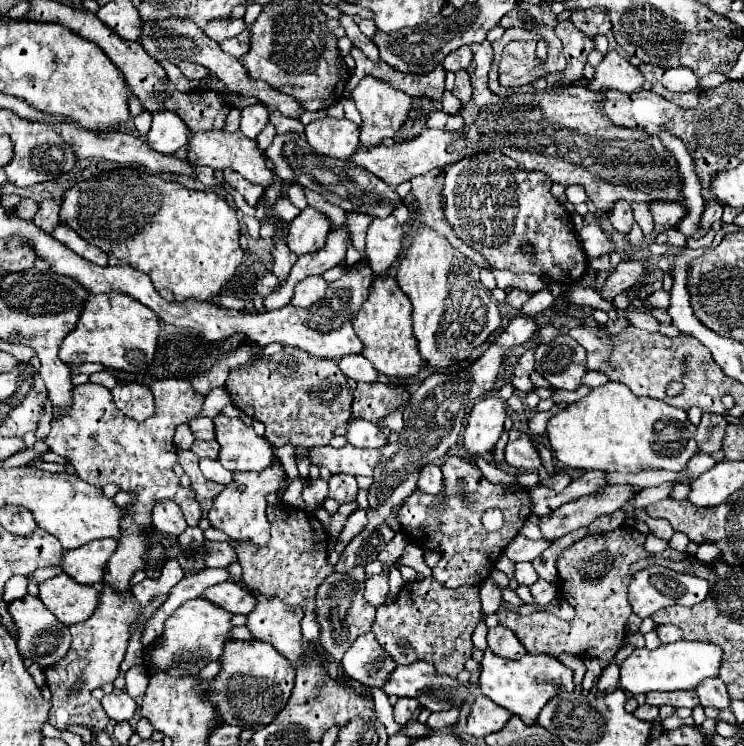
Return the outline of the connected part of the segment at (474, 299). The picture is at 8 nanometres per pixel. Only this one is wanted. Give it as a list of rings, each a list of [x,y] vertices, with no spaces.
[[[422,225],[412,237],[412,245],[400,261],[396,281],[414,305],[414,337],[418,339],[422,359],[430,367],[442,369],[466,359],[474,347],[482,345],[498,329],[498,301],[480,283],[478,271],[480,267],[476,263],[470,263],[470,259],[432,227]]]

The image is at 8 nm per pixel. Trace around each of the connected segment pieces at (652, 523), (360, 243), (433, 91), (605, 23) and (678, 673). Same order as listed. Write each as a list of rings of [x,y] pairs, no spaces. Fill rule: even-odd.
[[[644,508],[635,509],[634,515],[643,520],[648,525],[650,533],[660,539],[670,540],[674,534],[671,524],[666,519],[652,518],[646,514]]]
[[[348,213],[348,219],[350,219],[350,229],[352,229],[352,245],[354,249],[358,249],[360,255],[364,255],[364,237],[366,237],[366,229],[372,217],[362,215],[362,213]]]
[[[360,49],[350,51],[350,55],[356,61],[356,69],[352,77],[346,83],[345,92],[351,93],[364,75],[372,75],[376,79],[382,79],[390,83],[392,87],[404,91],[412,97],[430,97],[430,99],[442,99],[444,93],[444,67],[438,63],[430,75],[402,75],[402,71],[396,71],[394,67],[388,67],[382,61],[370,61],[366,59]]]
[[[592,7],[592,9],[580,9],[580,11],[574,11],[570,21],[588,37],[596,37],[596,35],[608,35],[610,33],[610,19],[606,15],[604,9],[600,7]]]
[[[676,641],[660,645],[656,649],[634,649],[620,665],[618,687],[630,691],[632,695],[650,693],[650,691],[678,691],[678,689],[696,689],[696,685],[706,677],[716,677],[722,661],[722,649],[712,643],[702,641]]]

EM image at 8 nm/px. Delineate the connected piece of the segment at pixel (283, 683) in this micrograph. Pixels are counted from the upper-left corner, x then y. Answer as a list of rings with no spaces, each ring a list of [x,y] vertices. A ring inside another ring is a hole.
[[[230,639],[222,653],[222,671],[216,675],[212,683],[212,703],[216,705],[220,717],[228,725],[252,727],[260,729],[272,723],[280,709],[290,699],[294,687],[294,667],[280,655],[270,643],[252,639],[252,641],[236,641]]]

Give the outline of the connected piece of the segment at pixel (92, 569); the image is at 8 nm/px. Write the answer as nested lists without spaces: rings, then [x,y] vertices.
[[[96,539],[76,551],[66,551],[62,557],[64,573],[82,585],[100,583],[106,561],[116,551],[116,545],[116,539]]]

